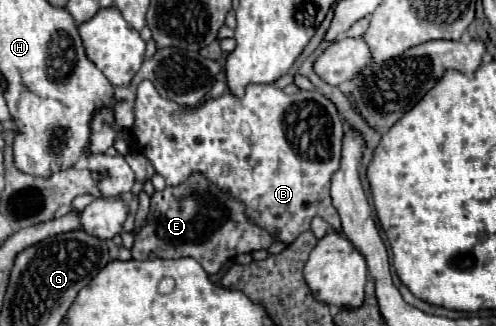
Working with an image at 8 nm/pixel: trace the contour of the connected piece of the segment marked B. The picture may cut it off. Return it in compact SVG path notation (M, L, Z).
M143 80L137 88L131 136L133 150L139 154L143 152L143 156L153 164L155 172L167 180L167 186L181 184L187 180L187 176L201 172L221 192L227 192L229 196L235 196L243 202L247 220L259 224L259 228L265 232L271 232L271 236L285 246L309 230L315 216L323 218L331 230L341 230L337 210L331 204L329 186L331 176L335 170L339 170L341 162L341 146L345 136L343 118L335 104L319 90L299 90L295 94L285 94L273 84L249 84L245 88L245 96L241 98L225 92L219 98L207 98L197 106L181 106L159 96L151 80Z

